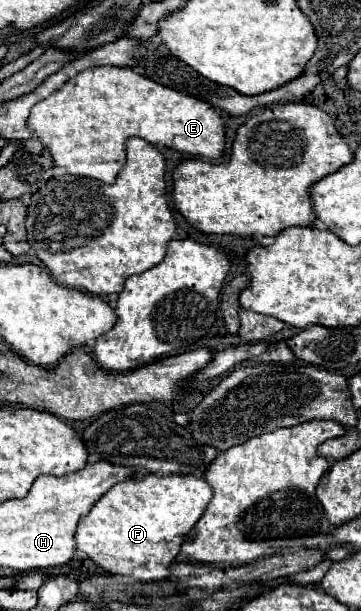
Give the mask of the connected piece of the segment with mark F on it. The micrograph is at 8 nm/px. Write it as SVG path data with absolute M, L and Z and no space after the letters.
M193 475L131 477L109 489L93 509L79 521L75 543L99 569L133 577L139 581L159 581L169 577L167 567L175 561L185 535L203 515L211 501L211 487Z

